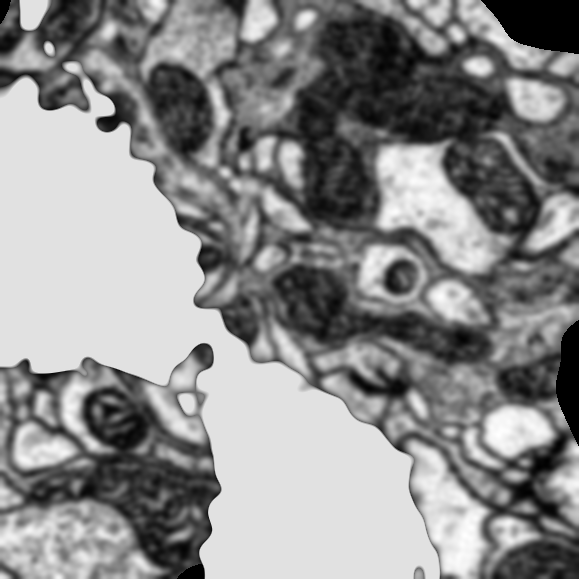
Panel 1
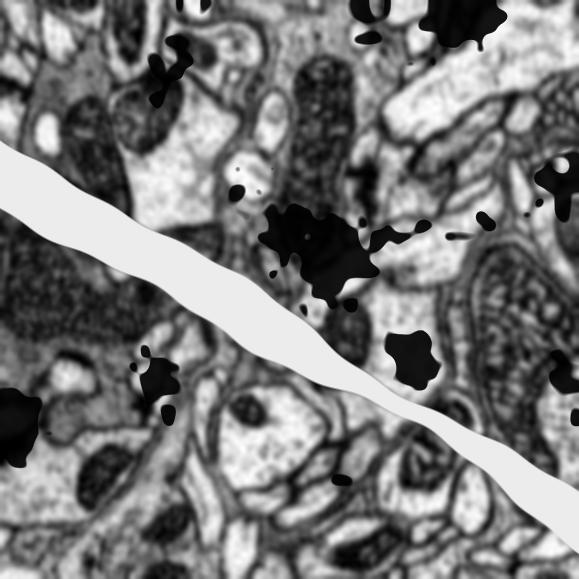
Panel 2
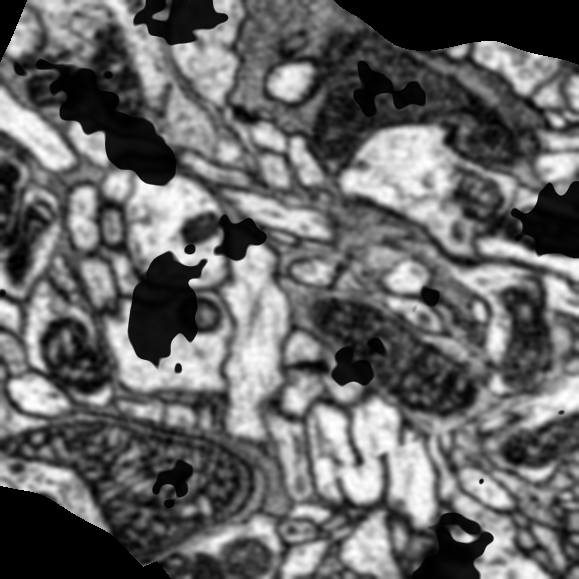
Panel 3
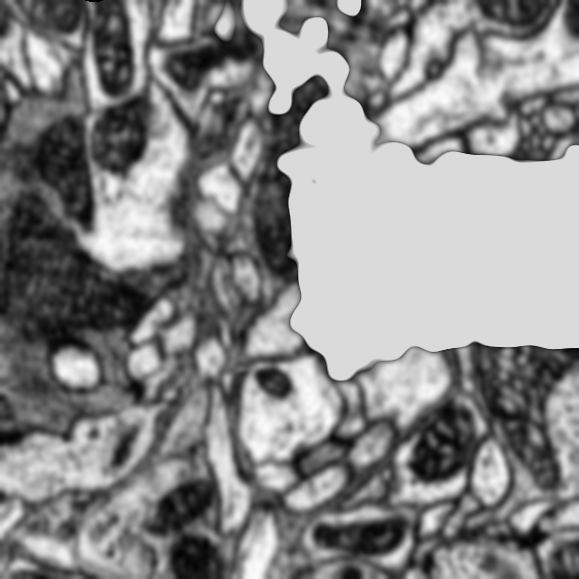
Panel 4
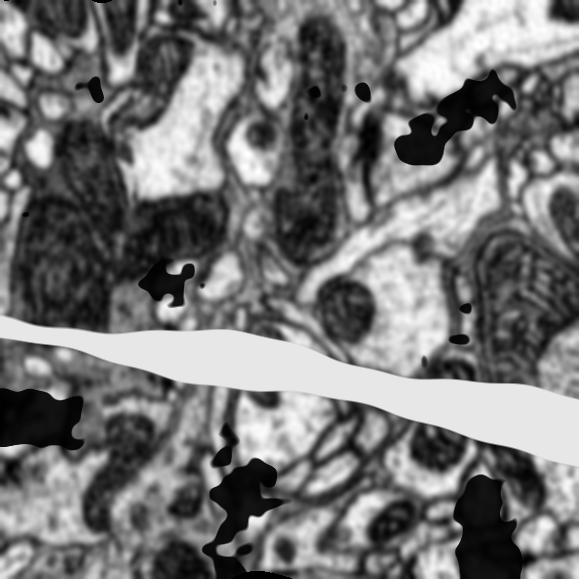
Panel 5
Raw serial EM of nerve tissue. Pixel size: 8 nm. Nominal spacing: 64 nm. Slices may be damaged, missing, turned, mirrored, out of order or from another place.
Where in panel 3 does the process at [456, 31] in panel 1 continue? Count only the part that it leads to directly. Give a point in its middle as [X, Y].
[460, 50]

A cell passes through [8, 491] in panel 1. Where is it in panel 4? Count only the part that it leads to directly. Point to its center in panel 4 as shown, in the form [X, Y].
[524, 522]

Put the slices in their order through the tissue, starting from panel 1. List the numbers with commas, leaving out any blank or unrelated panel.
1, 5, 2, 4, 3

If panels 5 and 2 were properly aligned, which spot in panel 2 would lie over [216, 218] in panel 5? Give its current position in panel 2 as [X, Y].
[222, 236]

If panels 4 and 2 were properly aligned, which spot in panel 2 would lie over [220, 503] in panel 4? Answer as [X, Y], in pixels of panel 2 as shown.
[194, 531]

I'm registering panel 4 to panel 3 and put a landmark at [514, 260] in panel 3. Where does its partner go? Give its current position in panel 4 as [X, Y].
[155, 90]

